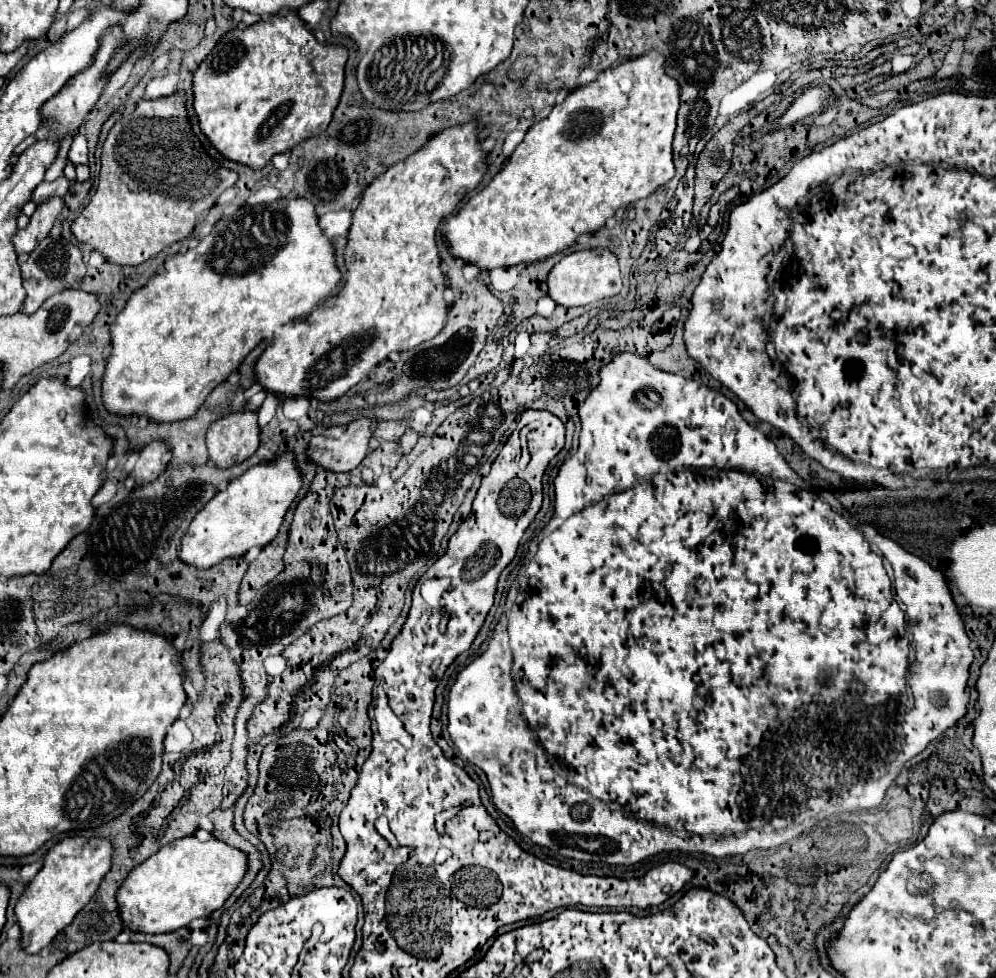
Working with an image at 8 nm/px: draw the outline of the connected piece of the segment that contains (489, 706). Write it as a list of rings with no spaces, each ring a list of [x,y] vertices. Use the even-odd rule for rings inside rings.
[[[629,352],[617,354],[601,368],[599,376],[599,386],[579,406],[579,448],[561,464],[553,482],[554,514],[543,529],[547,536],[541,540],[535,558],[525,570],[527,582],[519,588],[517,606],[509,612],[509,626],[505,624],[507,617],[502,617],[487,650],[475,662],[465,666],[451,686],[447,730],[459,756],[487,774],[493,804],[523,836],[563,858],[579,862],[635,866],[649,856],[675,850],[727,858],[747,854],[749,850],[779,848],[813,828],[817,820],[833,814],[879,808],[903,764],[923,752],[929,742],[947,728],[953,728],[967,714],[969,696],[965,684],[973,662],[973,650],[969,648],[969,636],[965,634],[965,624],[945,574],[877,532],[877,550],[891,562],[895,592],[907,606],[915,648],[915,662],[911,665],[905,612],[895,600],[881,556],[871,550],[869,542],[855,526],[821,500],[817,488],[799,476],[795,478],[795,472],[779,454],[777,446],[761,430],[747,424],[729,398],[695,380],[655,370],[645,358]],[[909,668],[909,686],[915,704],[903,722],[909,700]],[[901,728],[903,740],[901,750],[897,750]],[[823,754],[829,754],[829,762],[821,760]]]

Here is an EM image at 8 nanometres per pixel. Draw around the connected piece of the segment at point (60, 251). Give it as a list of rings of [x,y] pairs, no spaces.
[[[47,236],[45,240],[41,240],[41,244],[37,244],[37,248],[31,254],[27,254],[21,260],[21,272],[23,272],[23,286],[27,290],[27,298],[23,302],[23,312],[33,314],[45,302],[45,298],[71,288],[77,280],[81,280],[85,276],[83,254],[75,244],[71,244],[65,238]]]

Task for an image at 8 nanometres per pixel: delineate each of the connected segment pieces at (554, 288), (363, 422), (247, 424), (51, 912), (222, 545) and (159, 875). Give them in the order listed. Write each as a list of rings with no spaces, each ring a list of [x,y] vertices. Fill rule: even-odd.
[[[593,248],[593,250],[581,250],[565,256],[559,260],[547,278],[549,286],[549,296],[567,308],[573,306],[585,306],[589,302],[597,302],[603,298],[617,296],[621,292],[621,274],[619,274],[619,264],[617,256],[607,250],[607,248]]]
[[[357,418],[345,426],[331,426],[311,438],[307,456],[333,472],[349,472],[369,452],[369,440],[377,424],[377,418]]]
[[[241,410],[225,414],[207,430],[209,458],[219,468],[229,468],[249,458],[259,446],[257,412]]]
[[[67,836],[65,840],[57,842],[47,854],[43,868],[39,874],[27,884],[23,896],[15,906],[17,922],[23,930],[23,948],[27,952],[39,952],[51,940],[73,922],[77,912],[89,904],[95,896],[101,880],[111,868],[113,844],[111,840],[99,838],[85,838],[85,836]]]
[[[285,452],[273,462],[251,466],[223,492],[217,492],[193,518],[187,534],[183,536],[179,558],[197,568],[211,568],[225,558],[247,554],[253,546],[267,546],[277,536],[285,512],[297,498],[301,486],[303,476],[293,452]]]
[[[195,836],[179,838],[131,870],[117,892],[119,912],[131,930],[147,934],[175,932],[221,908],[245,878],[247,868],[247,854],[221,840],[199,842]]]

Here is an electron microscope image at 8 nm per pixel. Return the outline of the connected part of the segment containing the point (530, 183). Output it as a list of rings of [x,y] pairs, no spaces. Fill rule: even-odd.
[[[645,52],[643,56],[631,58],[627,62],[621,62],[619,66],[613,66],[605,72],[601,72],[597,76],[597,80],[589,82],[587,86],[579,86],[575,88],[561,104],[555,104],[555,108],[551,110],[551,114],[547,118],[543,118],[541,122],[533,124],[523,142],[515,148],[515,152],[509,156],[507,164],[503,166],[503,170],[479,192],[473,194],[457,214],[453,214],[445,228],[447,228],[447,242],[449,242],[449,250],[457,256],[463,258],[469,264],[477,264],[481,270],[493,270],[493,268],[501,268],[501,266],[515,266],[521,262],[535,262],[547,256],[553,256],[565,248],[569,248],[571,244],[575,244],[575,240],[581,234],[593,234],[597,232],[607,218],[611,218],[619,208],[633,204],[641,198],[647,198],[651,192],[655,192],[661,184],[669,182],[675,174],[673,168],[673,132],[677,128],[677,110],[679,110],[679,92],[681,86],[677,84],[677,80],[673,80],[667,72],[665,72],[665,58],[659,52]]]

